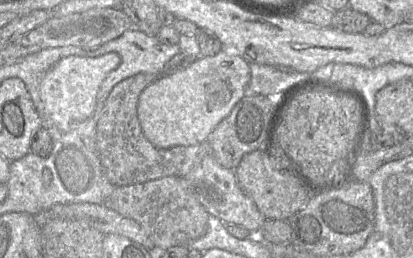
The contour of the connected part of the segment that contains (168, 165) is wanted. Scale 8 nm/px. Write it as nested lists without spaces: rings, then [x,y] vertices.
[[[139,73],[117,83],[111,90],[97,125],[96,147],[102,169],[114,186],[143,183],[167,176],[186,176],[210,153],[208,142],[169,149],[155,147],[145,137],[138,119],[142,91],[165,75]]]

